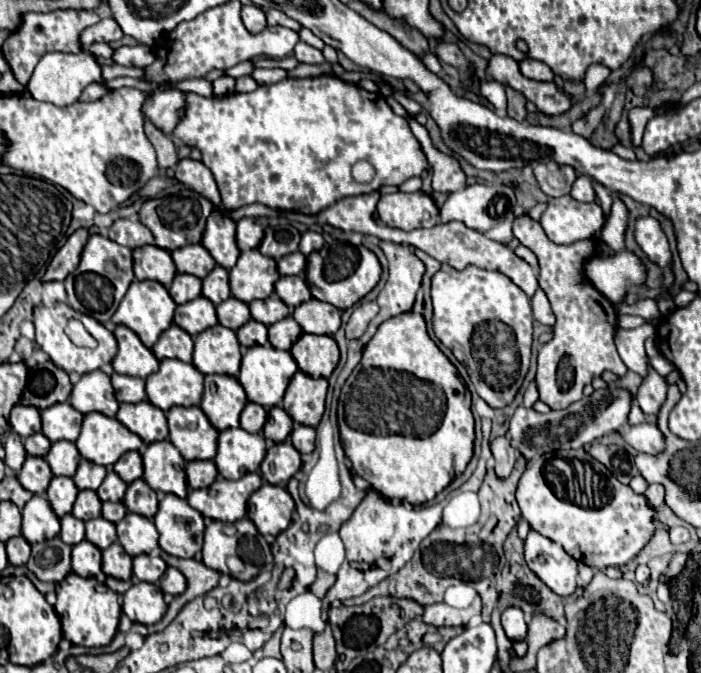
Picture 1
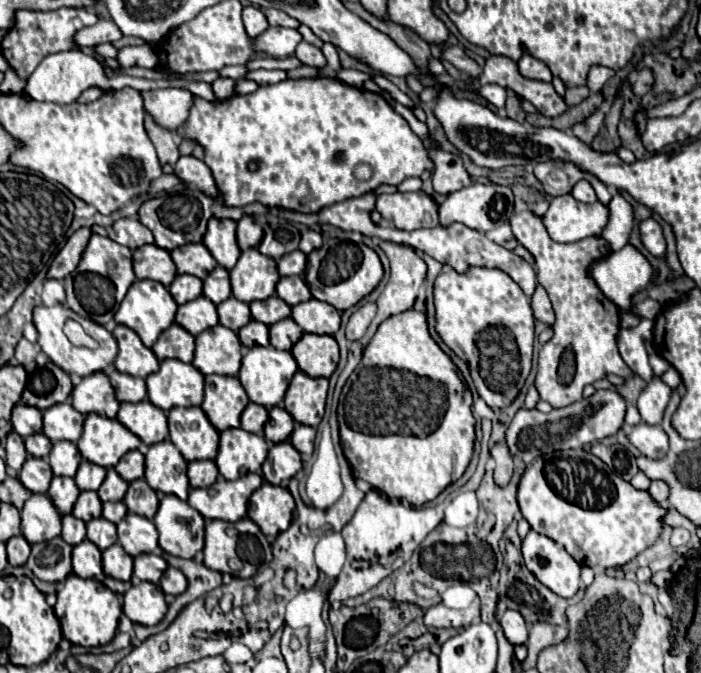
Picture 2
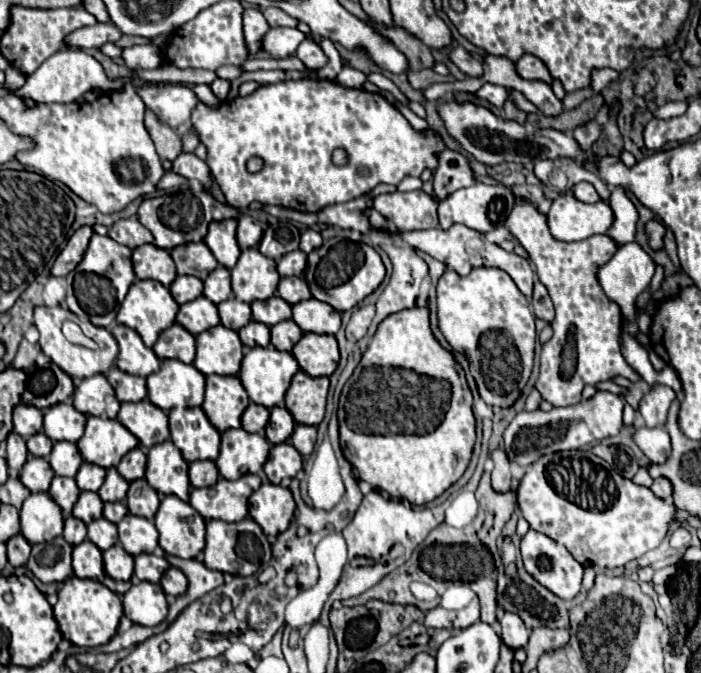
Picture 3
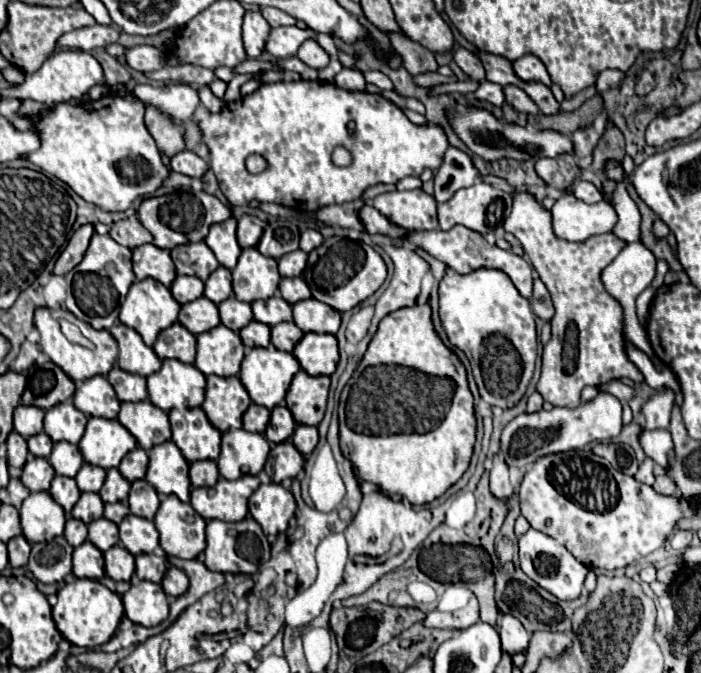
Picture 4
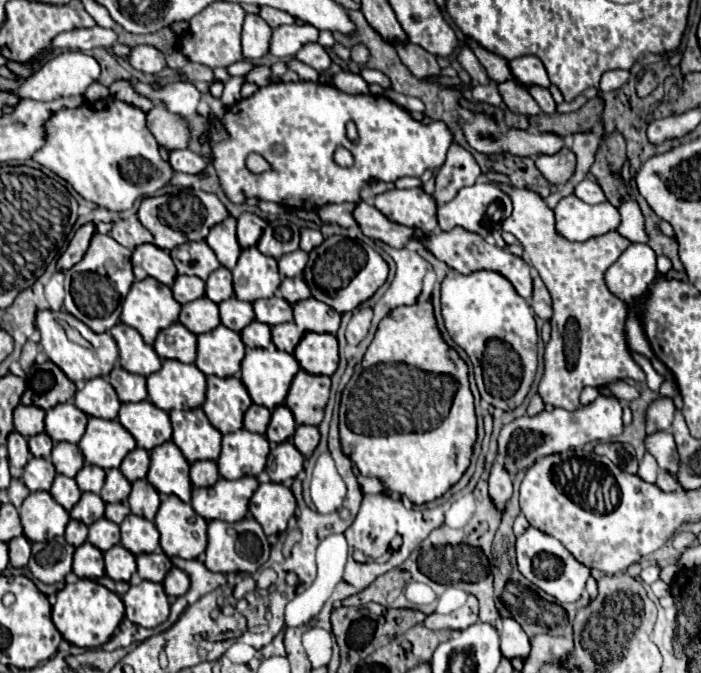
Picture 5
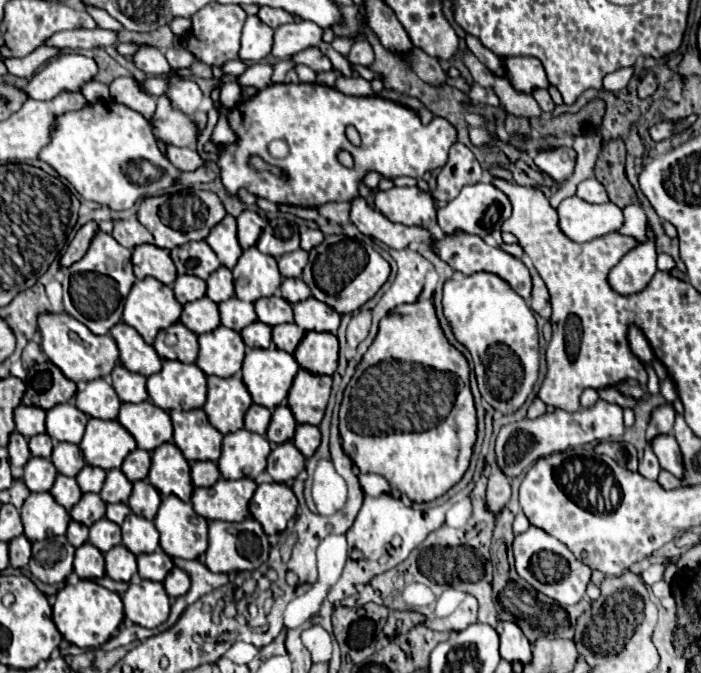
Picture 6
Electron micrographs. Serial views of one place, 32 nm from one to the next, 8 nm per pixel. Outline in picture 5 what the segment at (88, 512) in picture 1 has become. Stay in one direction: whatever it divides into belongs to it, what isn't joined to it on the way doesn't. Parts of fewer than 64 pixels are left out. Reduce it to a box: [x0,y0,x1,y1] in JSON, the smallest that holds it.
[70,492,106,526]

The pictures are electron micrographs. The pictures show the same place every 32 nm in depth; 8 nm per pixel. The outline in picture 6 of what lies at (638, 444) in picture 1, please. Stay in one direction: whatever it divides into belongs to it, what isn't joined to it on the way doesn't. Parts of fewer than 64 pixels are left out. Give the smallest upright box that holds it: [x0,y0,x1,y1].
[652,436,684,478]

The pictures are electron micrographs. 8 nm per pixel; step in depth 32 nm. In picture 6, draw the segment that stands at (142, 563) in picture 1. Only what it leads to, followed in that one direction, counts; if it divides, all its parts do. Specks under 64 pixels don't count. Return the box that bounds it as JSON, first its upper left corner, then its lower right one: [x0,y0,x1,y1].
[138,550,174,582]

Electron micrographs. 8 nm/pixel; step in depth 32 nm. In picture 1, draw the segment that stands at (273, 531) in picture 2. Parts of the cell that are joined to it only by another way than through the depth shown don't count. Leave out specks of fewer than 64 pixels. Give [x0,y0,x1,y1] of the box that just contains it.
[248,482,294,536]

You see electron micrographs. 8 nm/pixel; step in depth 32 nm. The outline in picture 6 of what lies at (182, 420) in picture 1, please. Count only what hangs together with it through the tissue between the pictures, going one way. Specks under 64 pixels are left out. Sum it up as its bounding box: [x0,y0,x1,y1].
[170,410,222,462]

